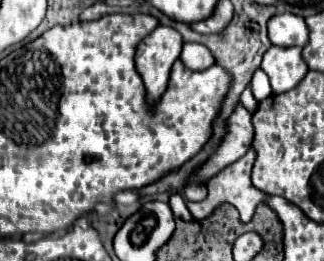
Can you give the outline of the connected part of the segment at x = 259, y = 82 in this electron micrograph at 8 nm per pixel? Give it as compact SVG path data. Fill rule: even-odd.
M257 69L255 75L253 75L253 79L251 79L251 91L253 91L253 97L257 101L263 101L263 99L267 99L271 95L269 79L267 79L267 75L261 69Z

